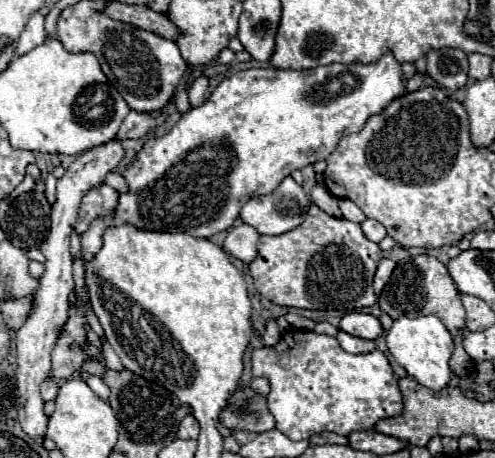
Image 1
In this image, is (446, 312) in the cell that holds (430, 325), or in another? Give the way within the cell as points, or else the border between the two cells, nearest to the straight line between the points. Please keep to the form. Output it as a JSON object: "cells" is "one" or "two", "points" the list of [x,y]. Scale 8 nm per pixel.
{"cells":"two","points":[[393,320],[403,316],[414,318],[436,315],[453,337],[454,352],[449,360],[449,366],[453,374]]}

